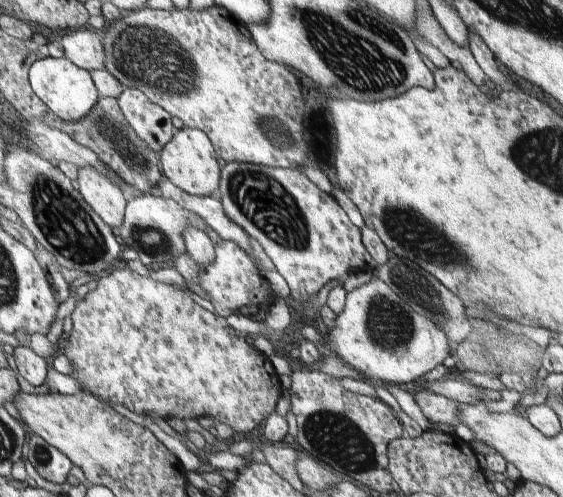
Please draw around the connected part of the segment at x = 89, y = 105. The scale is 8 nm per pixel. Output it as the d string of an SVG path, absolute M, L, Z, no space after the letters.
M46 57L37 60L29 70L28 80L32 90L40 96L40 100L57 116L65 122L81 121L100 100L99 88L92 80L89 71L77 67L65 57Z

